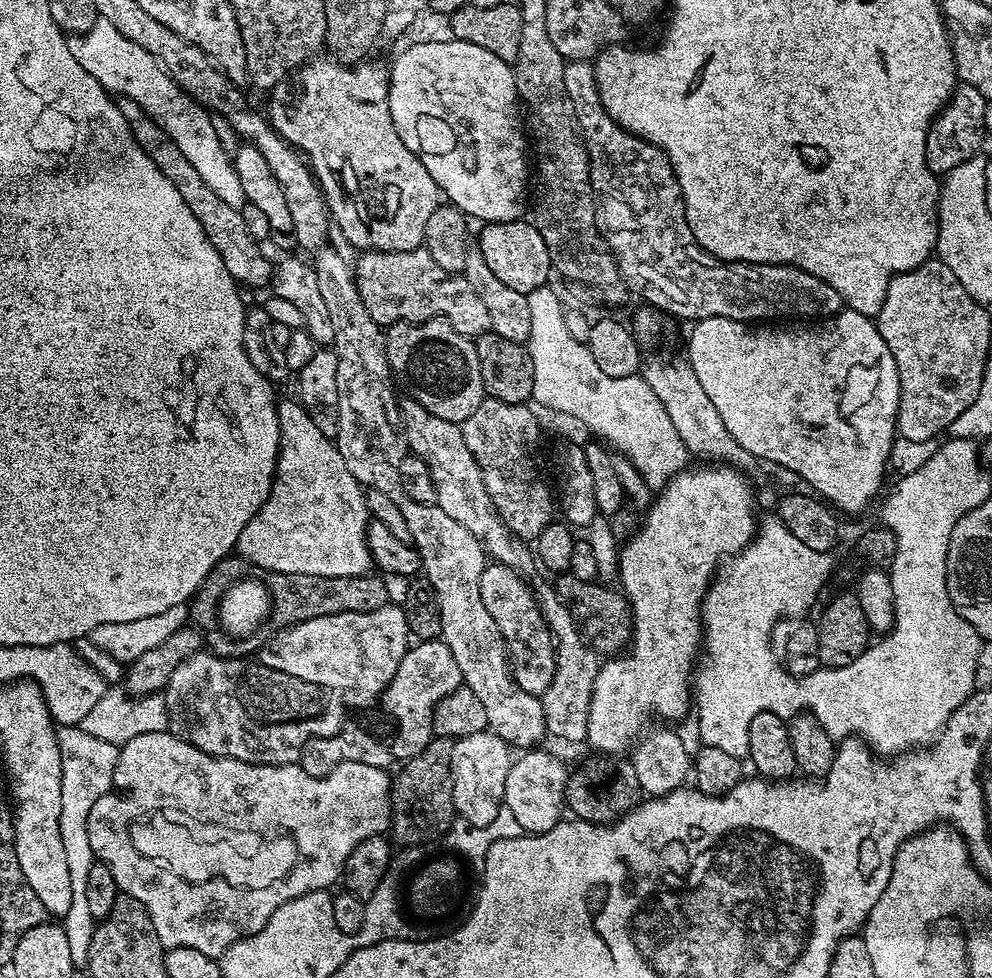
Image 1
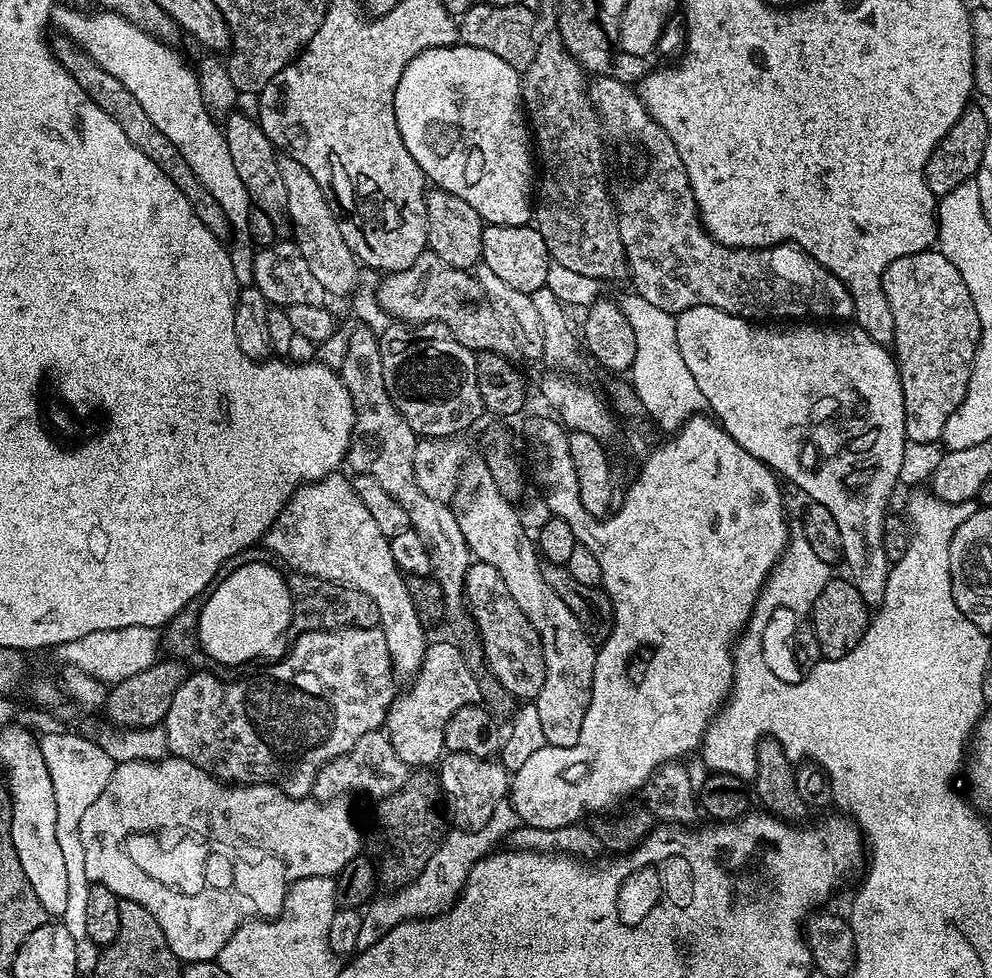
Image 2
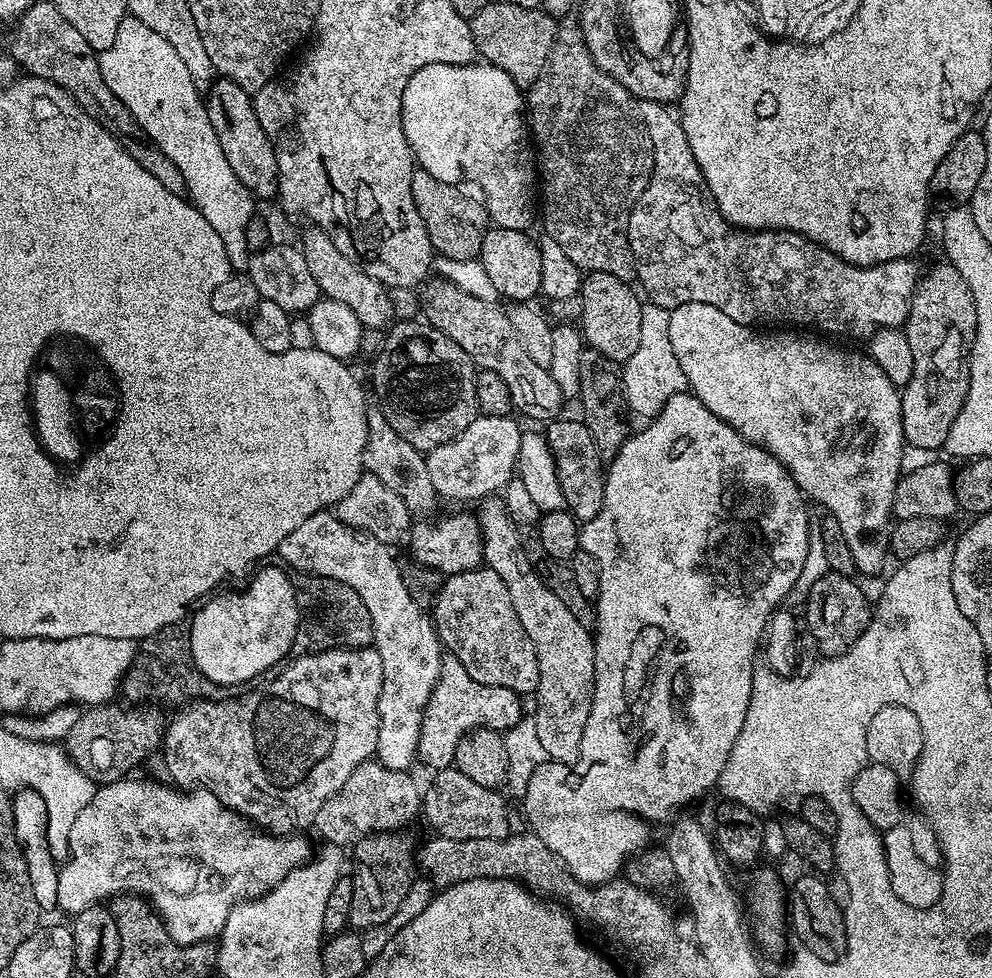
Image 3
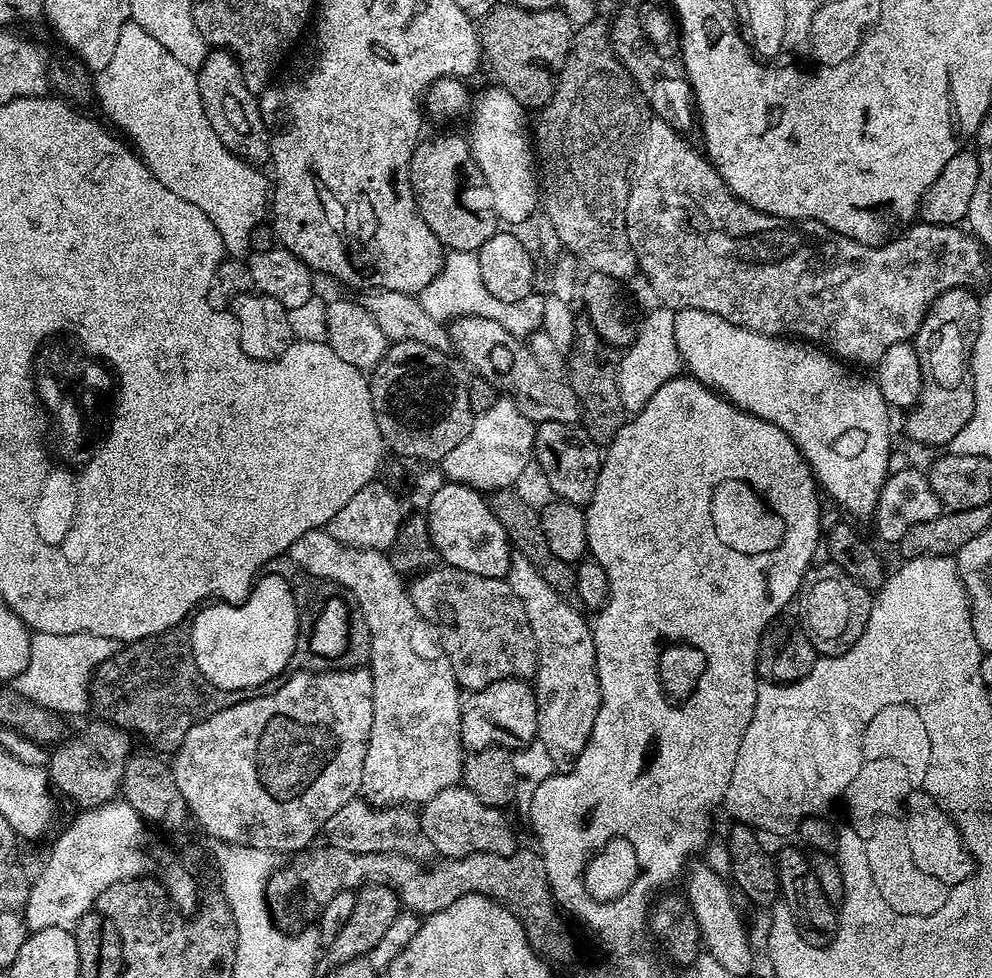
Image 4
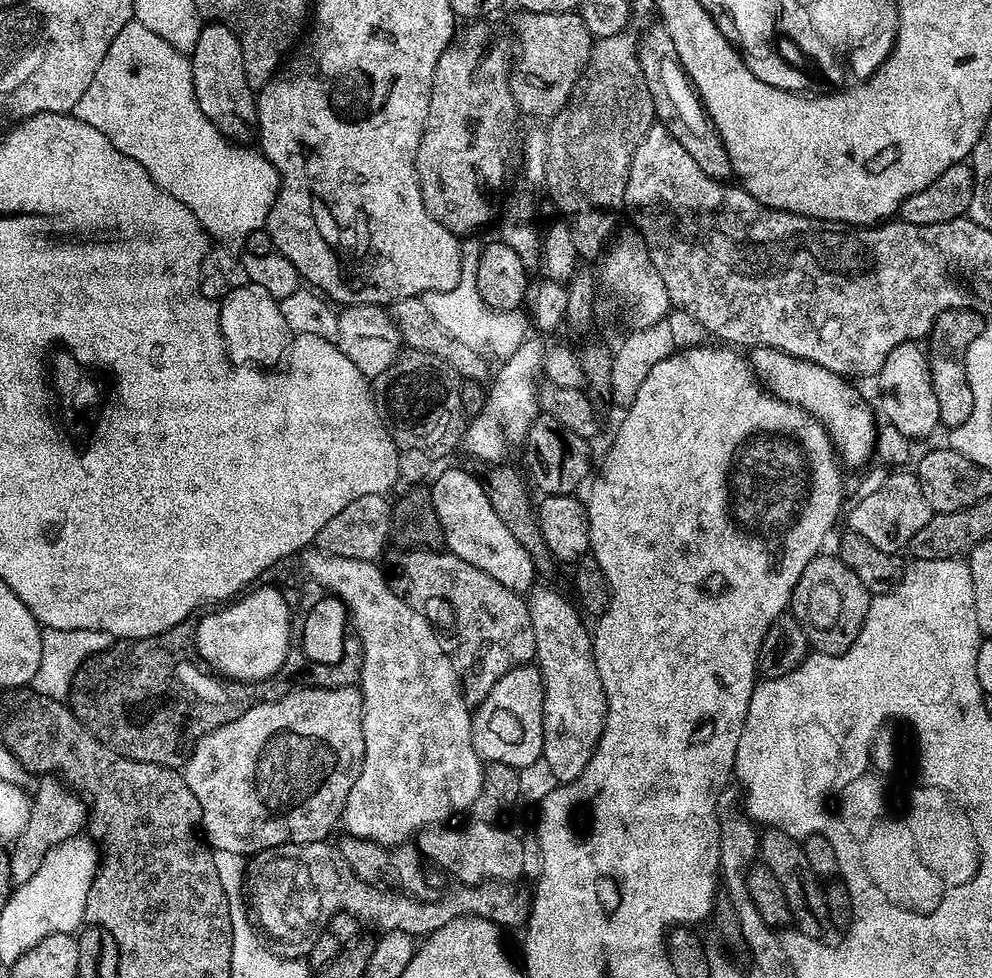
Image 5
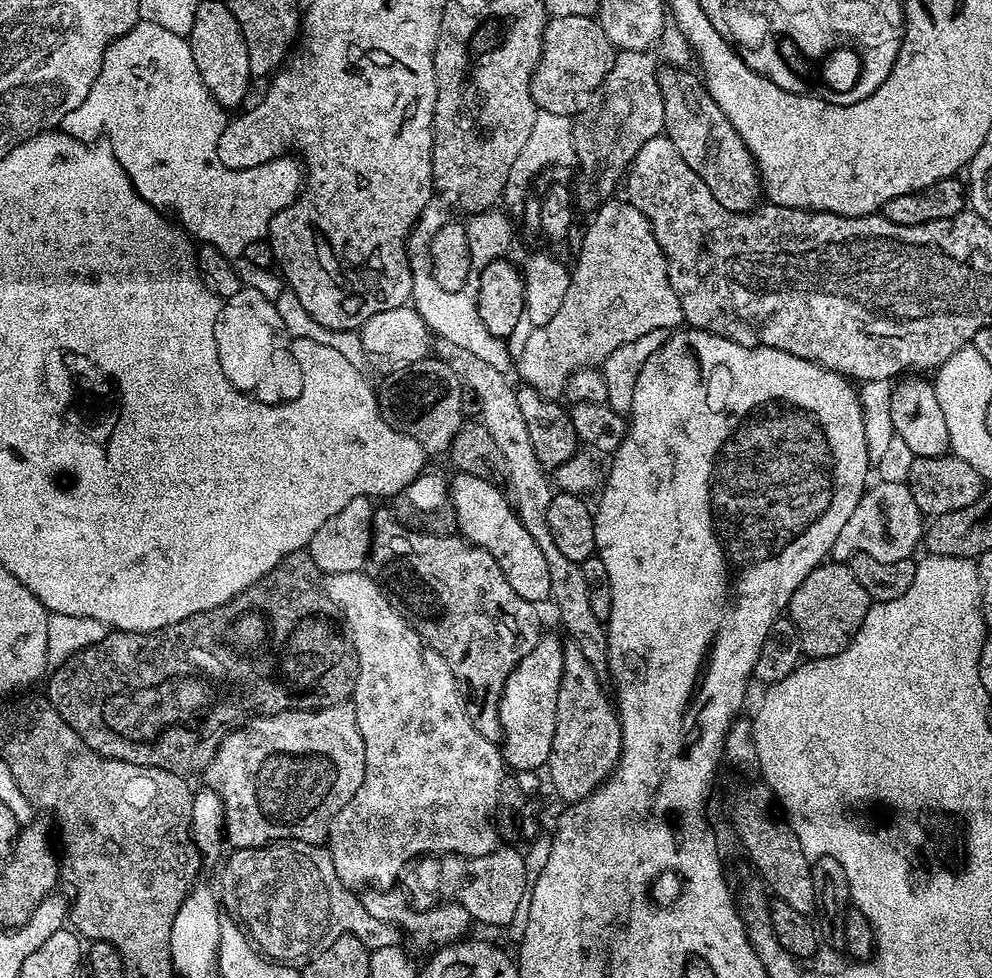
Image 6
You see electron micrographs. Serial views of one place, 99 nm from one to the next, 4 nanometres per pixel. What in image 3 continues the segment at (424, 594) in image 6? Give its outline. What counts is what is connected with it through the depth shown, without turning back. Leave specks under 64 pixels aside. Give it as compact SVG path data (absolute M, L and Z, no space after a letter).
M487 566L447 577L430 609L430 619L441 645L470 674L474 682L502 686L517 694L535 693L540 671L538 658L518 614L510 602L506 582Z

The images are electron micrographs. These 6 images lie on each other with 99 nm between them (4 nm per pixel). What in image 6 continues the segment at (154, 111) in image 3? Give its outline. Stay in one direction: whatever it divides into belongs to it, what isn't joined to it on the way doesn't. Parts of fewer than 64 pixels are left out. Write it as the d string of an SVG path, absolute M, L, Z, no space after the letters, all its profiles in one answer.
M140 20L122 38L109 44L102 70L98 70L98 78L94 78L94 86L90 86L90 94L86 94L78 110L70 110L68 119L58 128L67 136L85 142L107 137L122 170L126 170L142 199L165 213L176 211L180 215L180 227L193 241L214 246L229 258L240 258L250 242L267 237L274 214L286 210L299 196L302 164L299 159L285 154L264 164L256 163L253 168L222 166L216 153L218 137L229 119L229 113L213 98L210 90L206 90L202 74L198 74L198 66L194 66L194 54L190 54L187 39L162 26L154 26L154 22Z

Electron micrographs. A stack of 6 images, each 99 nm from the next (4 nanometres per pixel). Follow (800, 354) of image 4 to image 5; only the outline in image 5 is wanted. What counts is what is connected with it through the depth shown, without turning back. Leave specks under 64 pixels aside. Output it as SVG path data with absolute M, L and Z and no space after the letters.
M758 348L751 353L752 371L770 389L773 396L796 404L813 416L828 432L837 457L845 465L856 468L873 459L876 440L877 418L872 417L868 404L851 388L845 377L834 374L809 360L799 360L773 348Z

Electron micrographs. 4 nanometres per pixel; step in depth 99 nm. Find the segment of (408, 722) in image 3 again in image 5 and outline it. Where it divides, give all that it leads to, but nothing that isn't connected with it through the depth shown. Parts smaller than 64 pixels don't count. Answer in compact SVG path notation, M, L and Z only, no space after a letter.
M308 550L303 553L304 568L312 575L317 582L328 593L341 599L347 611L350 613L350 624L361 638L364 661L362 662L361 676L358 679L358 687L364 696L362 706L362 738L364 739L364 761L362 770L358 774L358 782L354 782L354 790L346 798L344 815L342 817L342 828L349 836L357 836L359 840L369 840L375 844L381 844L383 848L393 849L397 846L404 846L413 838L420 835L427 828L433 826L444 826L455 816L471 813L476 799L480 796L482 782L484 781L485 761L480 759L479 754L474 750L472 741L472 712L470 705L464 701L464 694L460 691L460 681L456 679L456 671L452 665L451 655L440 649L441 637L437 635L431 624L424 617L418 615L415 610L406 603L392 589L389 577L379 567L379 563L371 560L359 560L358 558L338 558L329 552L319 550Z

